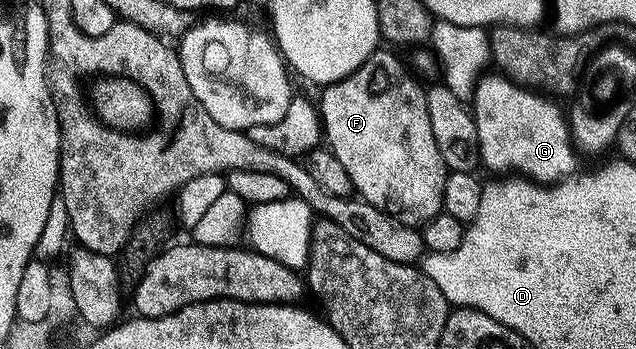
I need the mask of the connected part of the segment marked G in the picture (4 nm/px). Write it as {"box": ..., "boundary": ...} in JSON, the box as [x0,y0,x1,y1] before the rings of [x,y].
{"box":[473,74,580,186],"boundary":[[[502,74],[496,76],[484,75],[476,83],[473,95],[473,115],[479,143],[477,152],[483,155],[483,164],[491,172],[496,172],[499,178],[509,174],[518,174],[520,177],[536,184],[544,186],[555,186],[564,178],[574,177],[580,171],[577,147],[572,139],[572,129],[569,123],[569,116],[566,111],[559,109],[551,100],[538,96],[530,87],[520,86]]]}

